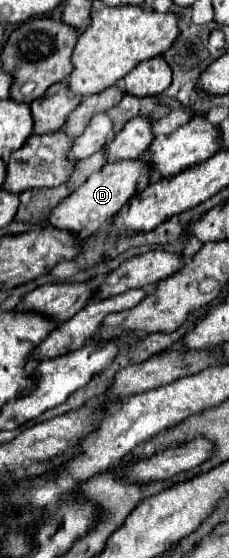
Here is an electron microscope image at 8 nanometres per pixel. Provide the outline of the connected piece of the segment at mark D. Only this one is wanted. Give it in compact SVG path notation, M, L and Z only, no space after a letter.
M121 159L107 163L101 171L93 173L79 189L75 189L67 201L61 201L57 209L53 209L49 221L59 229L75 231L81 237L91 237L99 231L99 227L115 217L137 193L141 193L149 181L149 161L145 159Z

